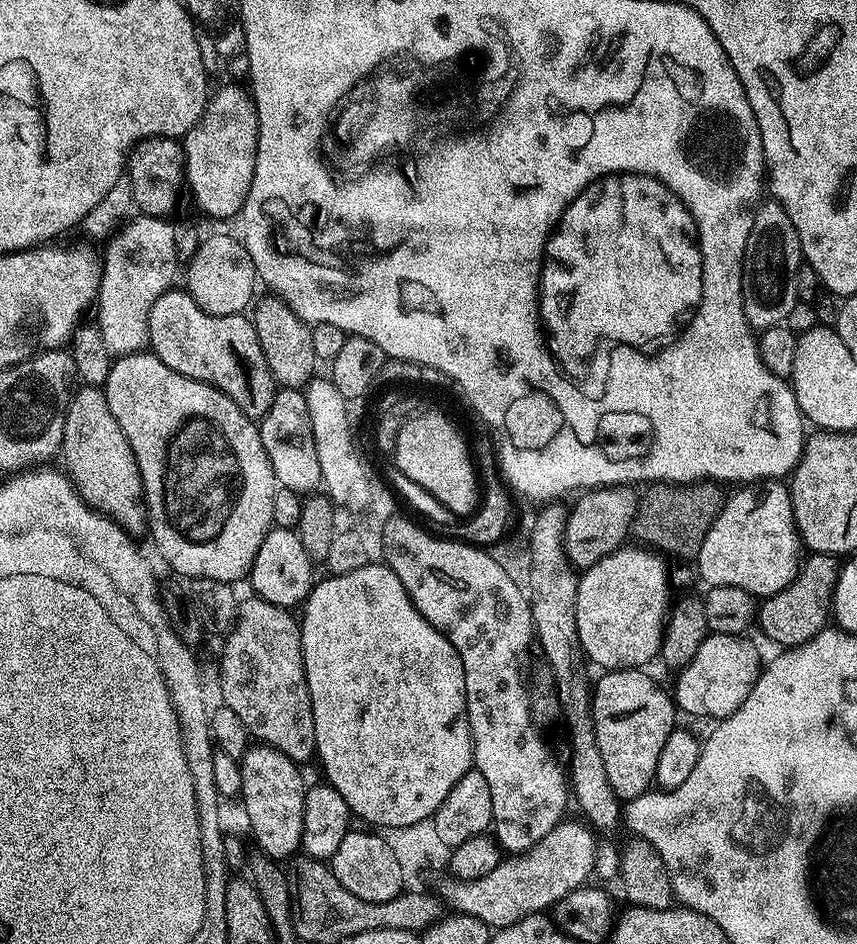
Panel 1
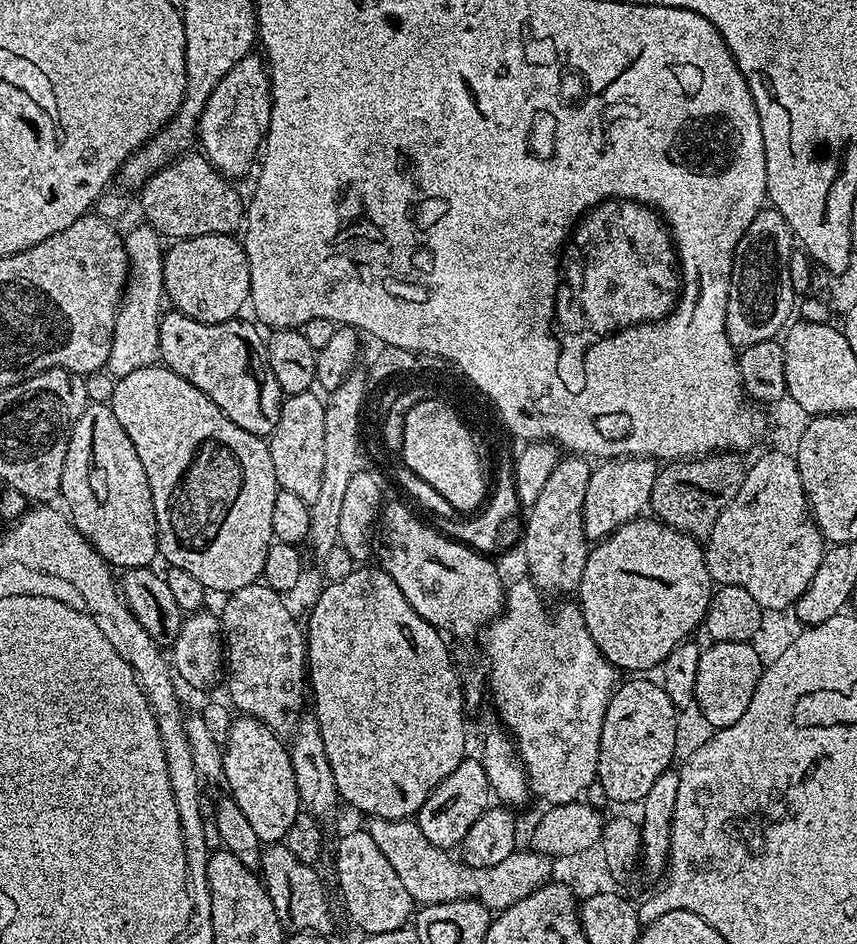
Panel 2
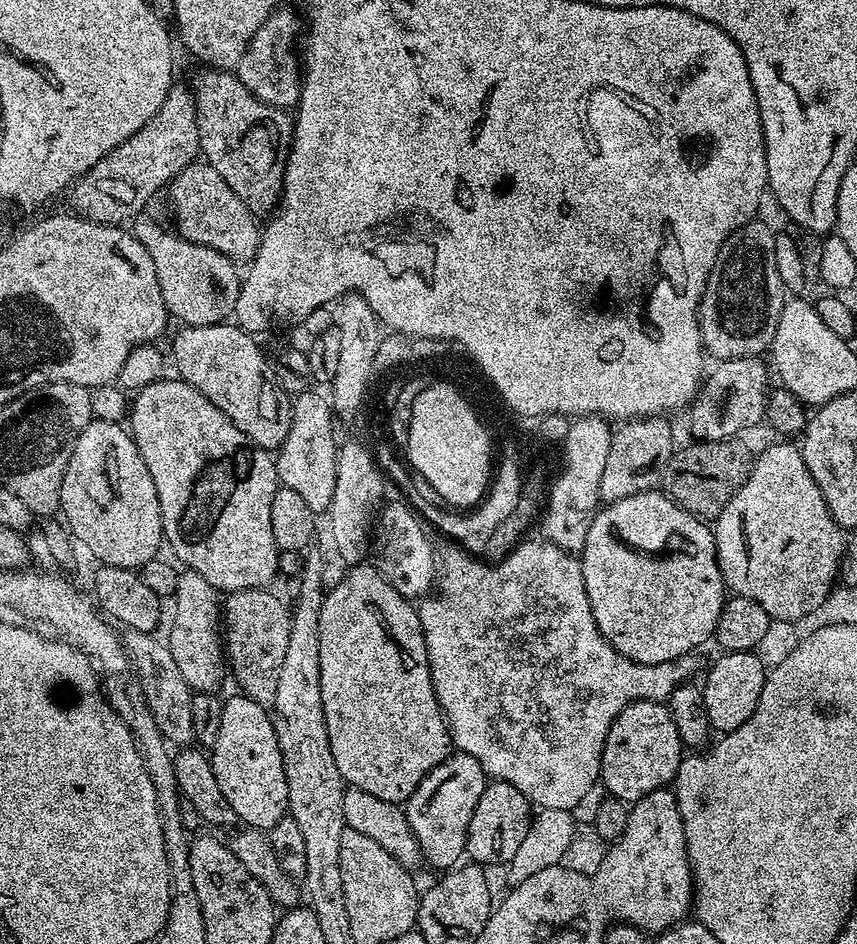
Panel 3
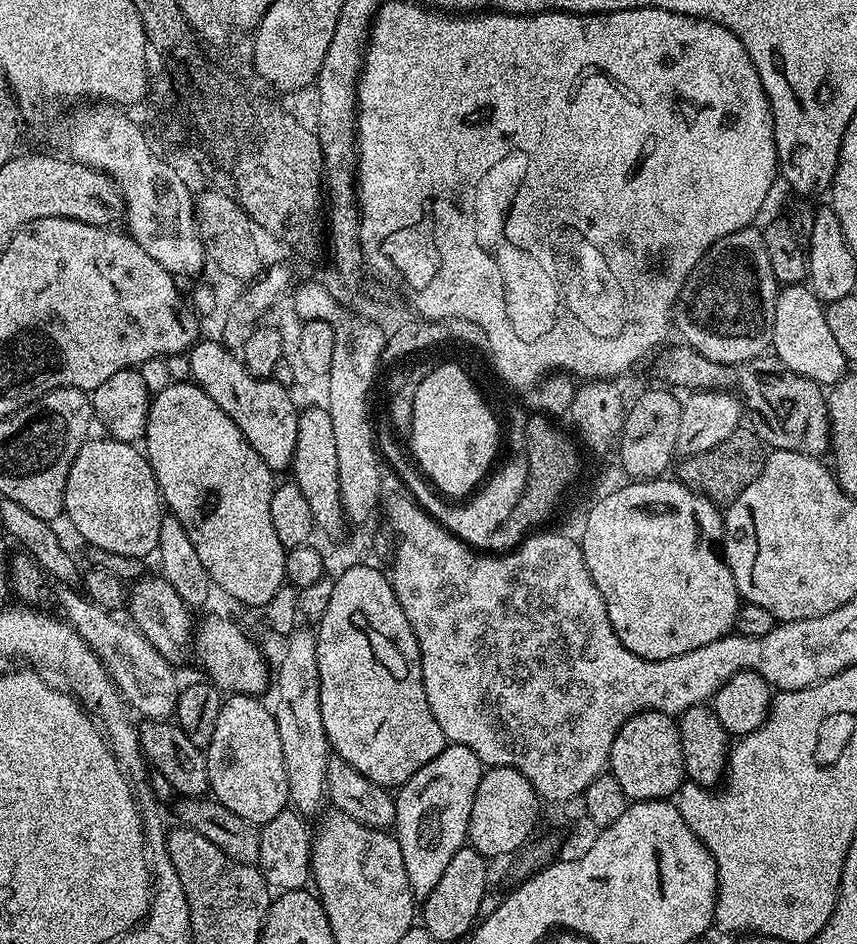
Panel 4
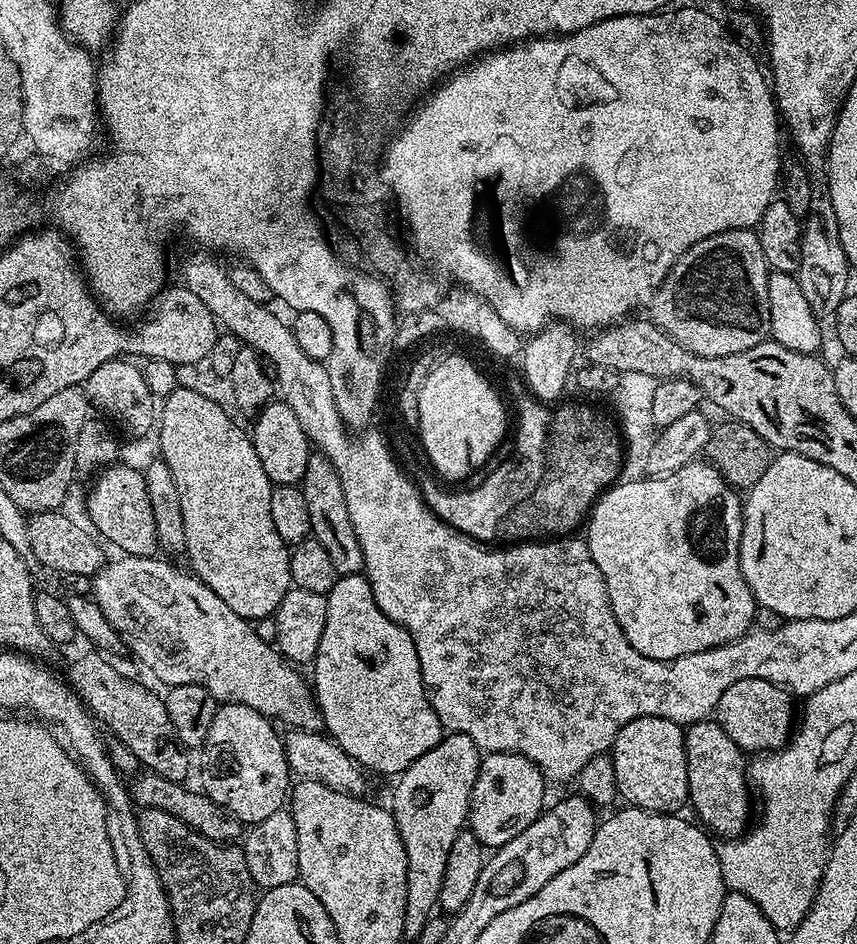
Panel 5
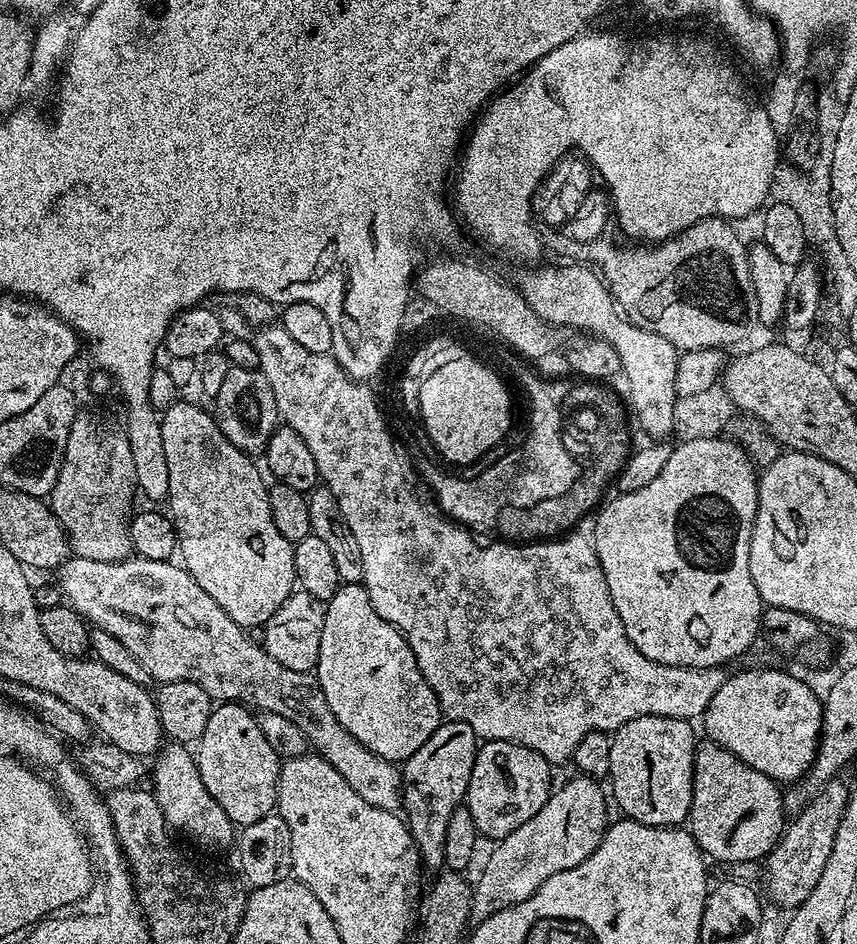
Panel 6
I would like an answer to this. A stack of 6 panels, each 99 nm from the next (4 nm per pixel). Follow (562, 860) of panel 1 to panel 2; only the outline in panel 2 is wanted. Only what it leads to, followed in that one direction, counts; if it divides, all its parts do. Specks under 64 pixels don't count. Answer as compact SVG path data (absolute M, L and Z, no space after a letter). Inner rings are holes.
M374 816L367 823L366 830L370 838L374 838L378 850L382 850L382 855L389 860L390 866L394 866L394 871L398 873L402 886L406 886L410 898L420 906L454 900L477 900L493 913L499 914L514 906L514 902L522 902L526 894L549 883L553 875L553 861L535 850L512 852L510 858L498 862L498 866L471 868L445 849L434 846L434 842L430 842L426 834L422 834L415 819L387 820Z

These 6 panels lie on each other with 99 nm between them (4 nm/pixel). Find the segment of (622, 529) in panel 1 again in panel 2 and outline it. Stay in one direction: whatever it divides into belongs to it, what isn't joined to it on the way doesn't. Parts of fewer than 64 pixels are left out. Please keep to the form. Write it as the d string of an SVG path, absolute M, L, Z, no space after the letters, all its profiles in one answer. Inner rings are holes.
M617 458L597 463L586 485L584 529L590 542L599 542L626 522L637 519L652 502L657 461L651 458Z

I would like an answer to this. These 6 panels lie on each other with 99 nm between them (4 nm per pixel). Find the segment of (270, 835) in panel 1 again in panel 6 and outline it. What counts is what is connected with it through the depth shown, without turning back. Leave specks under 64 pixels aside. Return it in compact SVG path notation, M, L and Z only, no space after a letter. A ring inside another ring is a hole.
M217 703L210 722L206 722L206 730L202 730L202 738L195 745L194 755L206 790L210 790L214 802L226 810L233 825L243 826L273 815L282 757L266 742L256 716L245 705Z

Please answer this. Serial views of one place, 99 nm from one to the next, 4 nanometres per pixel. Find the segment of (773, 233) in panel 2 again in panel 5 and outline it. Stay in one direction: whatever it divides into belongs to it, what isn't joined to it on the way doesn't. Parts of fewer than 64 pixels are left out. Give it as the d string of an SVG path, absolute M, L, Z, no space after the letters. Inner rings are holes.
M735 228L702 238L702 242L690 246L690 250L674 262L666 278L656 287L650 301L650 319L674 338L674 342L699 356L729 356L750 350L770 336L770 298L766 298L769 271L759 235L751 228Z

